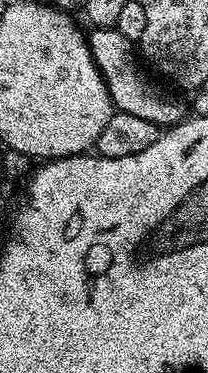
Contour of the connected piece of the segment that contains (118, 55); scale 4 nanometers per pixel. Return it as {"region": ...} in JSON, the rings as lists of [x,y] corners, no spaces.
{"region":[[[96,28],[91,33],[87,35],[88,47],[92,50],[92,58],[100,69],[100,75],[104,78],[113,107],[117,111],[130,112],[130,116],[150,120],[150,124],[161,128],[171,128],[185,117],[186,111],[170,95],[160,94],[159,88],[140,71],[141,63],[132,40],[115,28]]]}

